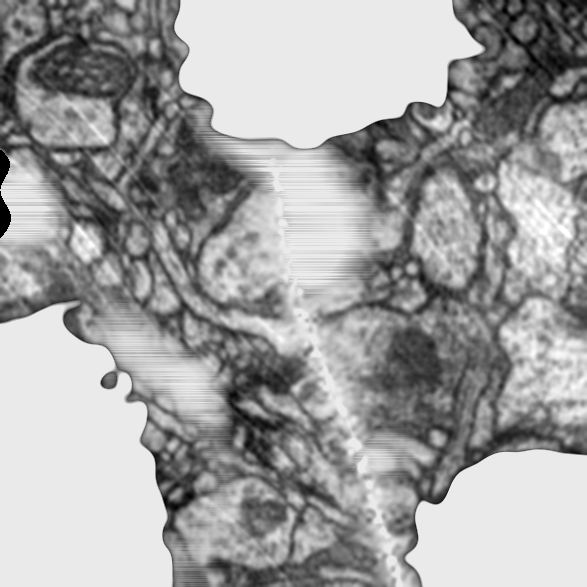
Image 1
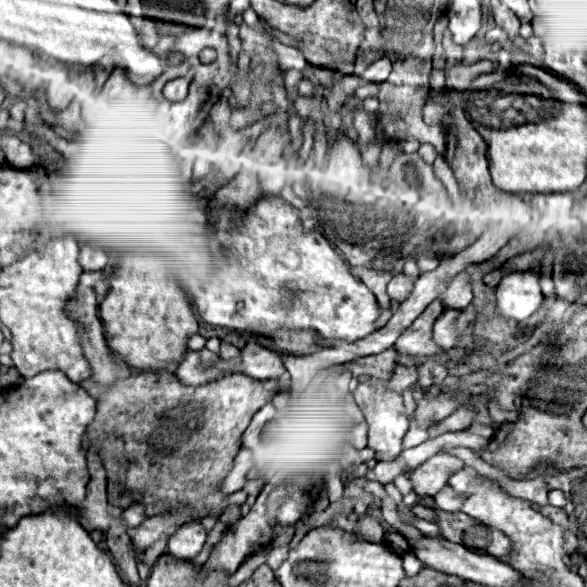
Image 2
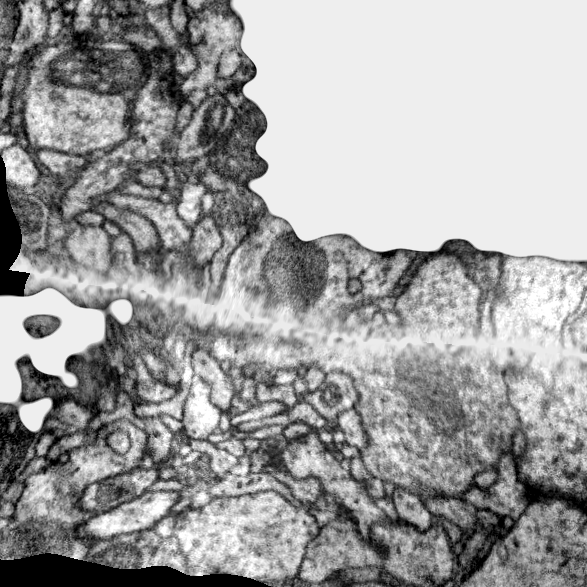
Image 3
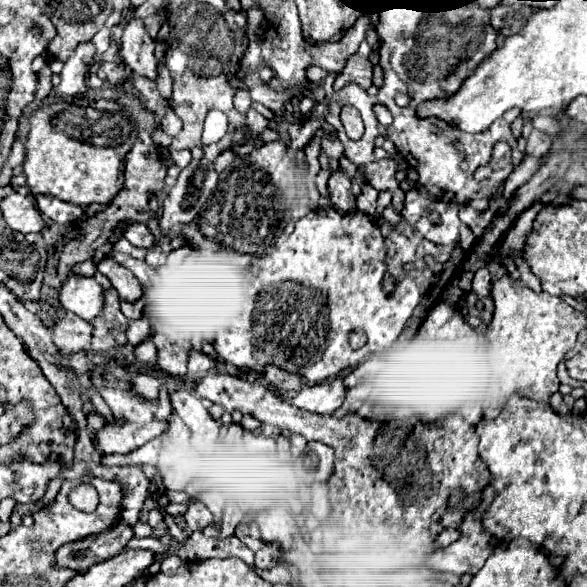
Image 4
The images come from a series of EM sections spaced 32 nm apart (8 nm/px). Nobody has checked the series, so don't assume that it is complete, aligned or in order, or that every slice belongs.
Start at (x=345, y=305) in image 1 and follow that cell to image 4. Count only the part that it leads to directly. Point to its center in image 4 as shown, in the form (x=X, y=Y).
(x=323, y=398)

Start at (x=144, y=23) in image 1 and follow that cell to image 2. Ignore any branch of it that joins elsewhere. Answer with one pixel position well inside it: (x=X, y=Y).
(x=451, y=54)

